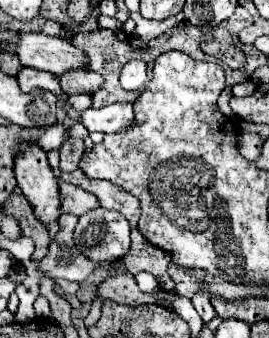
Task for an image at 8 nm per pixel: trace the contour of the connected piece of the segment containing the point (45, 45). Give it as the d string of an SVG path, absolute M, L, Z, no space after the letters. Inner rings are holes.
M17 32L17 58L23 66L51 74L63 74L65 70L87 64L85 54L71 42L41 32Z

